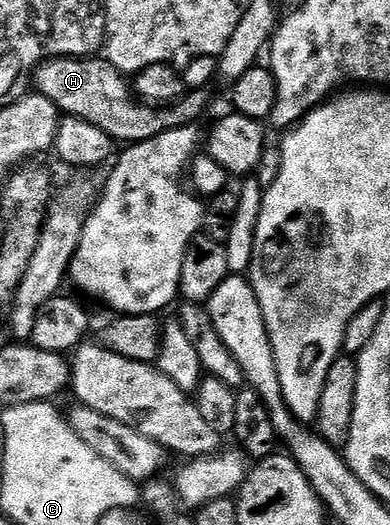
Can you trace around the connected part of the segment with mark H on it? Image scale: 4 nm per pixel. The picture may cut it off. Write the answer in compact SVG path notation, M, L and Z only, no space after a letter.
M99 55L53 57L34 70L33 85L42 97L58 107L60 114L81 119L98 129L104 138L112 137L122 143L153 139L170 129L196 124L200 120L198 117L211 105L210 91L195 88L174 105L148 105L135 96L128 78Z

